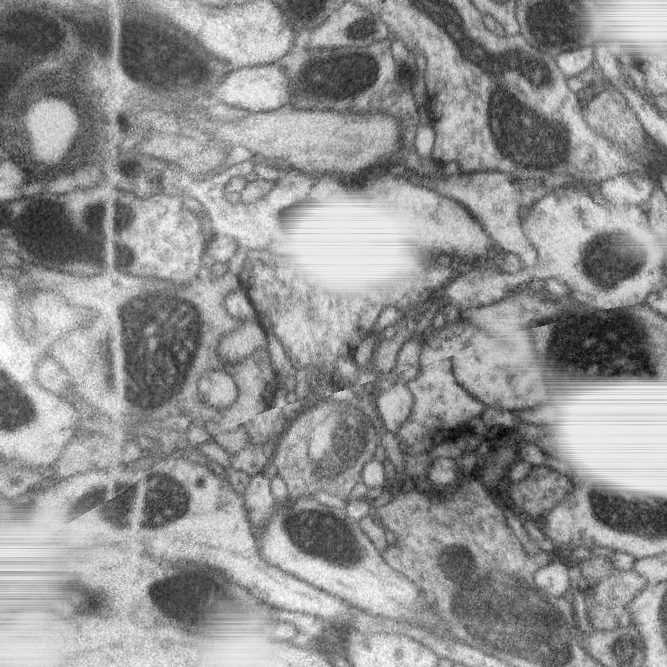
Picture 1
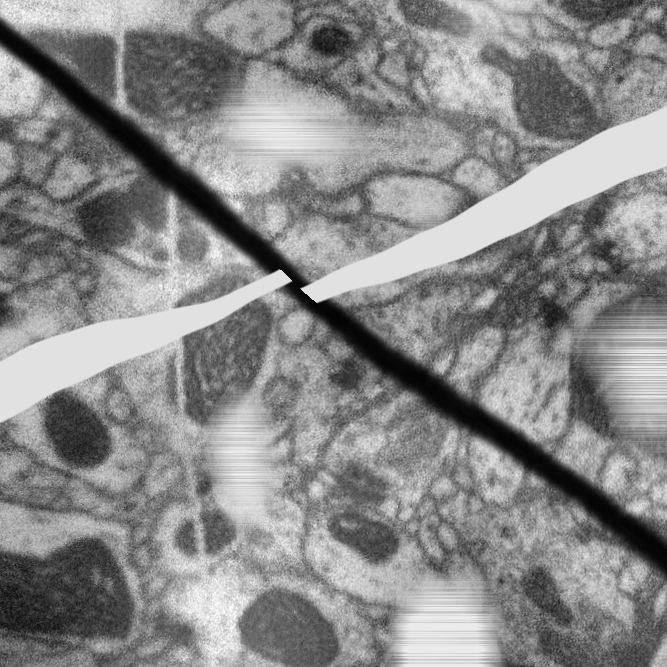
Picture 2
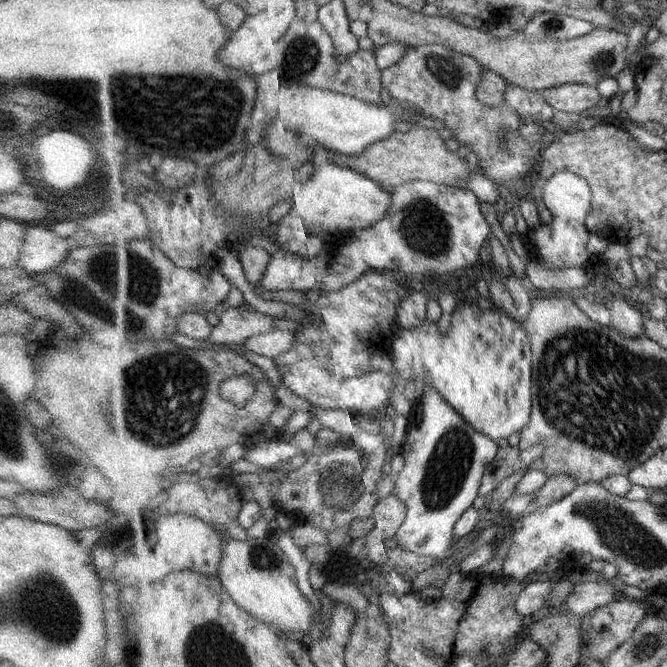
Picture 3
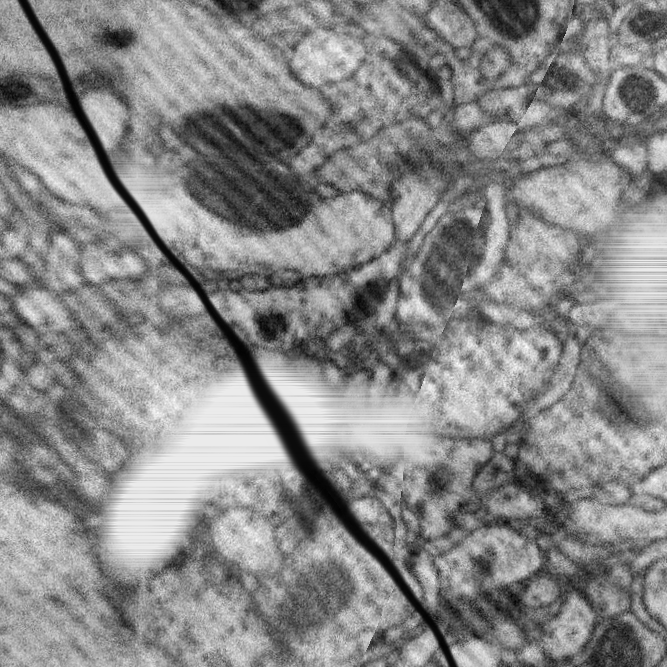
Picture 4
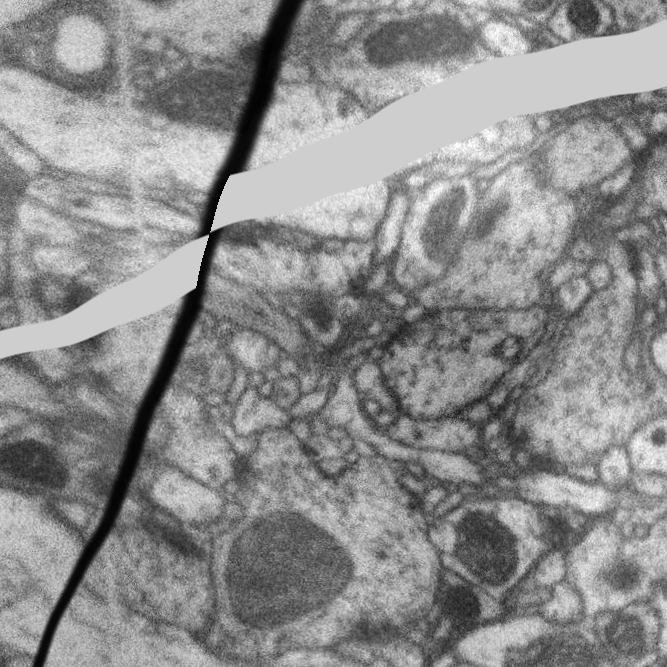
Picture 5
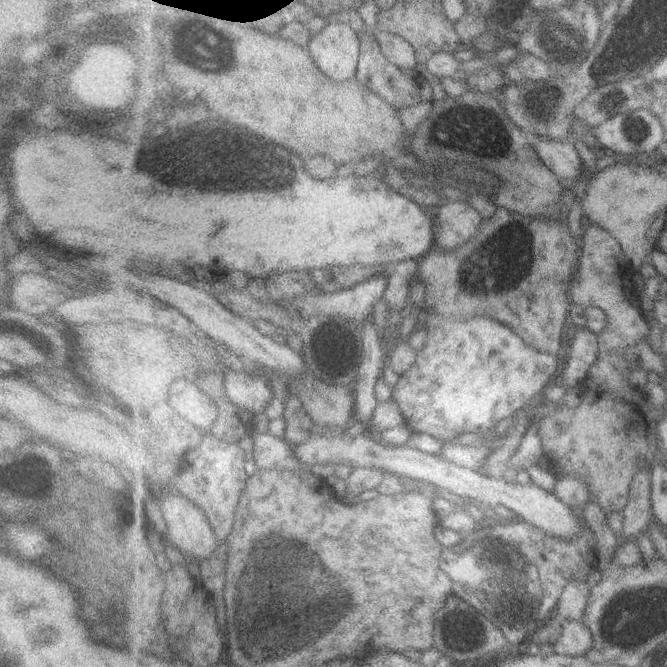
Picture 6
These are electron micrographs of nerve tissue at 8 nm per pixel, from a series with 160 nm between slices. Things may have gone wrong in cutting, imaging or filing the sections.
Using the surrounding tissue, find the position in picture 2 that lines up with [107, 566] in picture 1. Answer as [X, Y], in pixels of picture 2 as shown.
[188, 602]

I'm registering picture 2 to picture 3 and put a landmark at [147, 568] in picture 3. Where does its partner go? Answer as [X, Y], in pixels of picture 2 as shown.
[204, 542]

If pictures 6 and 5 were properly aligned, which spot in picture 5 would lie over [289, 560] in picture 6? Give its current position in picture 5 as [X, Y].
[287, 525]

